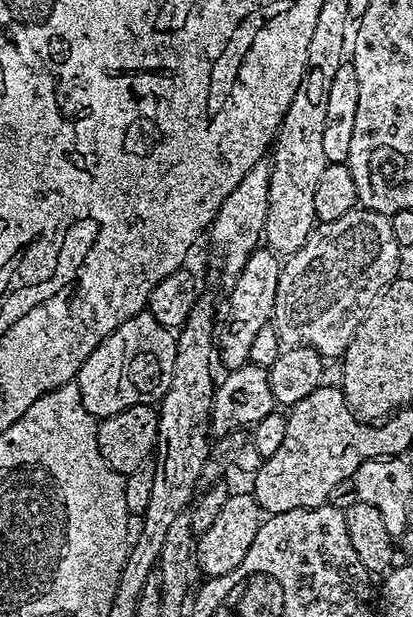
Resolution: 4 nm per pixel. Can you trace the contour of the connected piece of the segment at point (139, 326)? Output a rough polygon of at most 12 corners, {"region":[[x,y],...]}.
{"region":[[126,319],[78,367],[90,415],[135,407],[159,382],[159,320]]}

